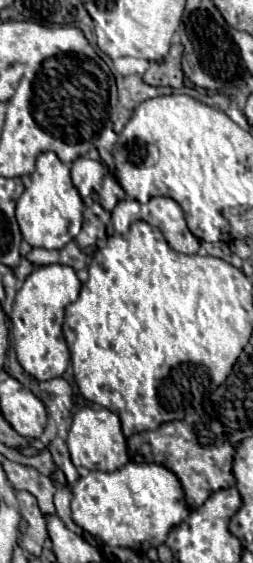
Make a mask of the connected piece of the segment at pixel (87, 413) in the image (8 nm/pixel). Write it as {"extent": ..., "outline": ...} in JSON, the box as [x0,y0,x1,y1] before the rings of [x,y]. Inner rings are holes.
{"extent":[66,404,128,472],"outline":[[[98,404],[83,407],[75,412],[66,444],[74,466],[84,466],[88,470],[112,472],[128,462],[126,438],[120,430],[118,416]]]}

